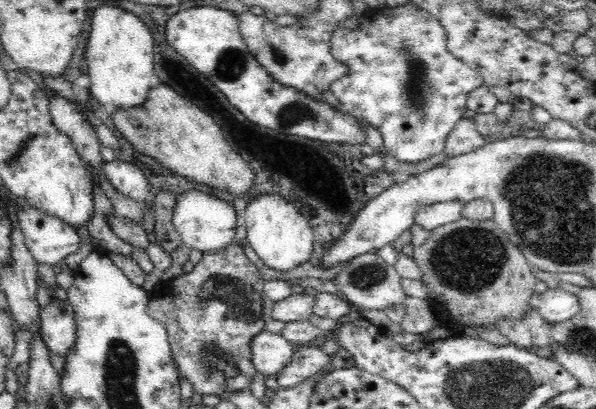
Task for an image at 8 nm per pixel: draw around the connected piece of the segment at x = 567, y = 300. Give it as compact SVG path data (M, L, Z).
M547 289L539 294L535 304L537 312L548 323L562 323L580 313L580 300L563 289Z

